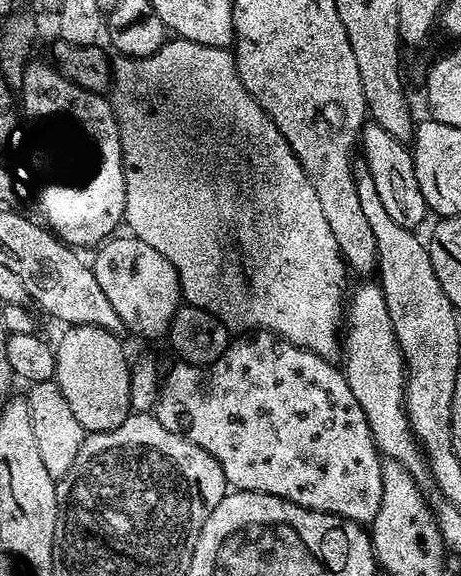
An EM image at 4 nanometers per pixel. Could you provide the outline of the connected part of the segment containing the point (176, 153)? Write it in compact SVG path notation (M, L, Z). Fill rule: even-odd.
M181 38L167 39L165 44L152 53L151 56L132 56L129 54L123 55L121 58L115 59L112 64L112 107L114 114L118 118L118 129L120 130L120 142L122 143L122 169L124 170L124 224L129 235L140 238L140 242L145 242L148 246L152 246L152 250L157 250L159 254L164 254L164 258L168 258L168 262L172 262L172 266L178 275L178 281L182 287L182 299L189 307L199 308L208 314L212 314L216 319L222 321L227 328L231 330L265 330L274 332L277 336L282 336L288 342L292 342L298 348L306 348L310 352L315 352L317 356L323 356L328 361L335 359L334 355L339 355L340 352L340 329L344 324L344 297L346 292L346 272L348 273L348 265L342 259L342 251L338 249L336 238L332 234L332 226L328 226L328 218L324 218L324 209L320 206L320 194L316 194L316 190L310 185L310 179L302 166L296 154L290 149L290 146L284 134L280 132L276 126L276 122L272 120L267 112L260 107L257 100L252 98L252 94L248 92L244 86L244 82L238 73L238 66L234 63L234 54L230 48L217 48L216 46L208 46L200 42L192 42L191 40L183 40Z

